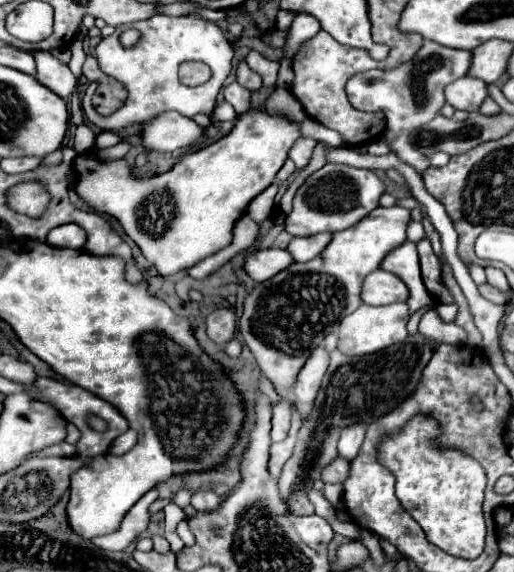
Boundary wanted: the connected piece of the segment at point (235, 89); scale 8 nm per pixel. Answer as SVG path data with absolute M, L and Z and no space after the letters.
M232 82L230 88L224 90L224 98L234 106L236 114L244 114L250 108L250 92L244 90L238 82Z

